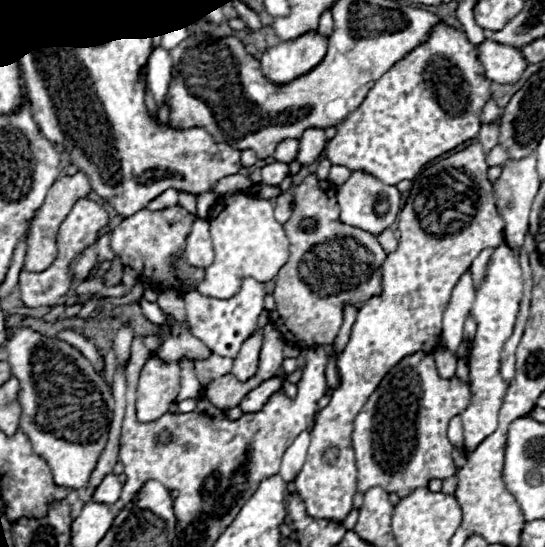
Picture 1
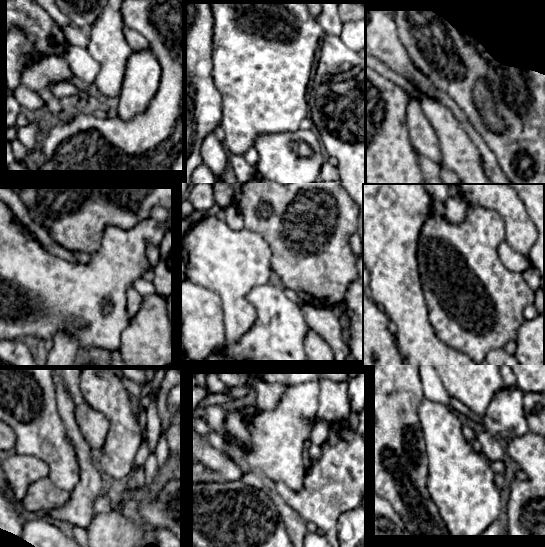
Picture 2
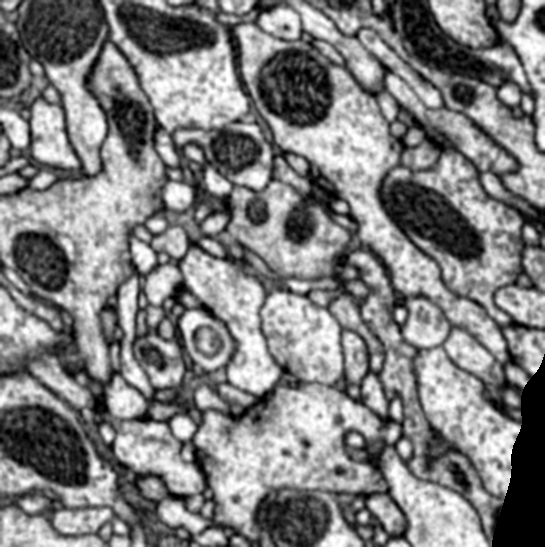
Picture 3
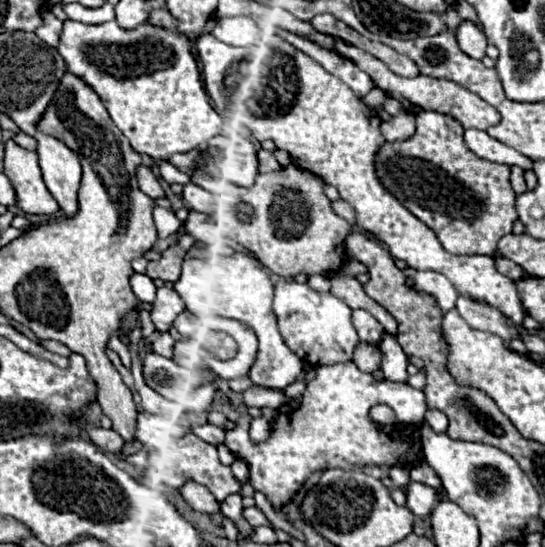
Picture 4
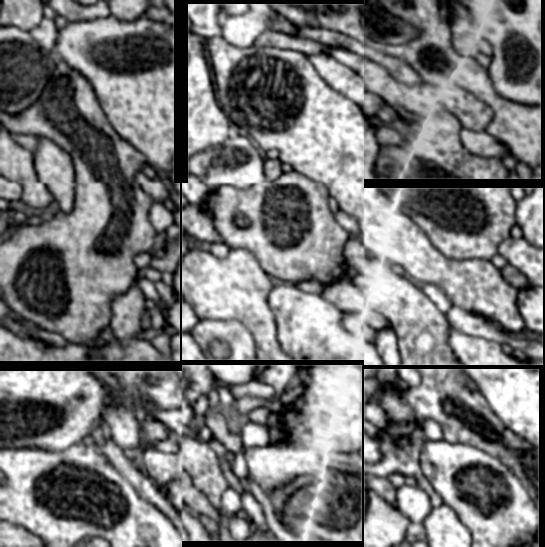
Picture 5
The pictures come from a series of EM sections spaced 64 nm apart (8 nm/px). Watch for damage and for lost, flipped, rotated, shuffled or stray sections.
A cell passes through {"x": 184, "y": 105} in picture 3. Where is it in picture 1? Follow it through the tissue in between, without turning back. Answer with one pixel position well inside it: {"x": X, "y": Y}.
{"x": 428, "y": 104}

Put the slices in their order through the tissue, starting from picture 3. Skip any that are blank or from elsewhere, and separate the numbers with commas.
3, 4, 5, 2, 1

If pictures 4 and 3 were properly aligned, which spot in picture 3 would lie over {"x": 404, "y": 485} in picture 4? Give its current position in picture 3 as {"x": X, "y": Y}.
{"x": 361, "y": 510}

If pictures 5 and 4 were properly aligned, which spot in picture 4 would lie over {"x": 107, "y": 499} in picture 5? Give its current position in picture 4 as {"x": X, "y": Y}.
{"x": 108, "y": 494}

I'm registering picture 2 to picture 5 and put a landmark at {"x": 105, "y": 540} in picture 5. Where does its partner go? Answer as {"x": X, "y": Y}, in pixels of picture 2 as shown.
{"x": 8, "y": 434}

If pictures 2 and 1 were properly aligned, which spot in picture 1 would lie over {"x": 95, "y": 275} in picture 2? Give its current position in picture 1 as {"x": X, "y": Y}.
{"x": 158, "y": 152}

